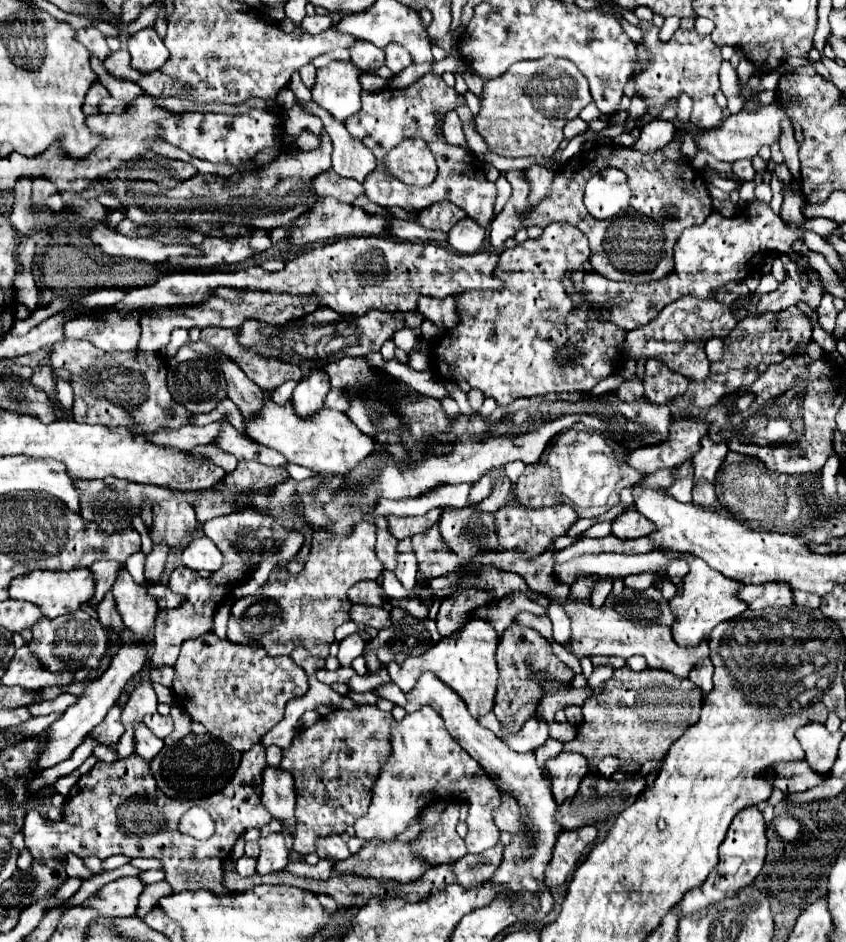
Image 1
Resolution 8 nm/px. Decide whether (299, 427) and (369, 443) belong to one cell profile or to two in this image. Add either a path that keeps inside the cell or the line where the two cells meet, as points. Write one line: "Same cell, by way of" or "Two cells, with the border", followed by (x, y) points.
Same cell, by way of (350, 437)

